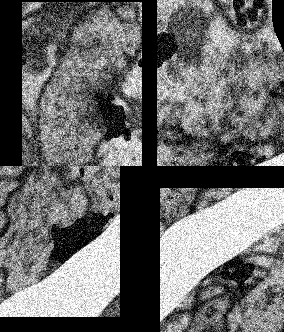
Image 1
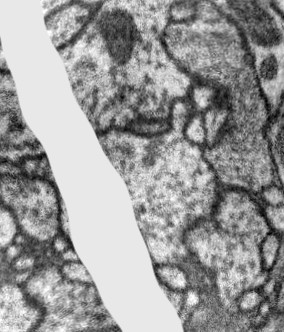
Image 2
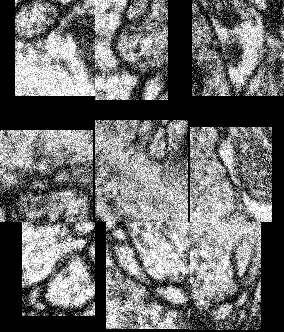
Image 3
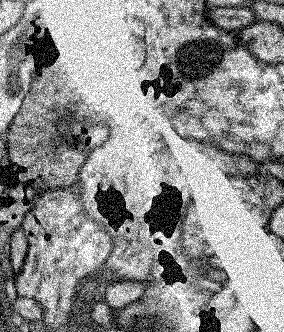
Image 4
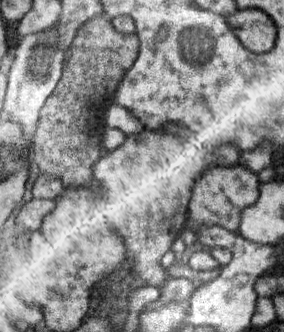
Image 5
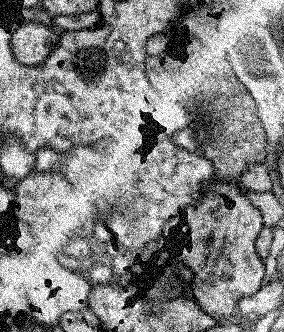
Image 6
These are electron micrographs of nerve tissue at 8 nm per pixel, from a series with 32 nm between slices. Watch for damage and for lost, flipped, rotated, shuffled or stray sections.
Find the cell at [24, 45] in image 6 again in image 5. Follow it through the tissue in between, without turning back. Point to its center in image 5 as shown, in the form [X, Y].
[252, 27]

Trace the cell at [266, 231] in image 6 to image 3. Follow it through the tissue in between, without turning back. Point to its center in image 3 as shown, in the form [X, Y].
[243, 254]

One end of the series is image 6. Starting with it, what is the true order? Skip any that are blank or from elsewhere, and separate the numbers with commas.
6, 5, 1, 4, 2, 3

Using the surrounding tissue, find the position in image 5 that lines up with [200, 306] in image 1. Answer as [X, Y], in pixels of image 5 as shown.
[166, 283]

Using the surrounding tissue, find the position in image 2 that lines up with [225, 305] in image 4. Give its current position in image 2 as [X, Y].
[9, 298]

